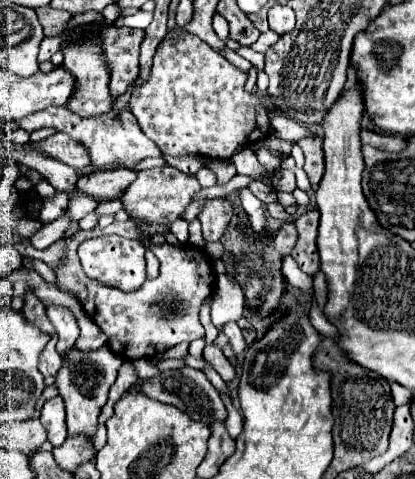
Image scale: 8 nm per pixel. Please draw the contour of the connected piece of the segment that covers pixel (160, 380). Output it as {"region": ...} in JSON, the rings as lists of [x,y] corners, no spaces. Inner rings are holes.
{"region":[[[183,366],[179,370],[165,370],[165,372],[159,372],[157,376],[153,376],[153,378],[139,380],[127,392],[133,392],[133,390],[137,390],[137,392],[153,398],[153,400],[159,400],[163,404],[171,404],[171,406],[179,408],[181,412],[189,414],[193,420],[203,422],[203,424],[211,424],[215,420],[227,418],[227,410],[225,410],[225,406],[223,406],[223,402],[217,394],[217,390],[207,380],[207,376],[201,370],[195,370],[195,368],[189,368],[189,366]]]}

